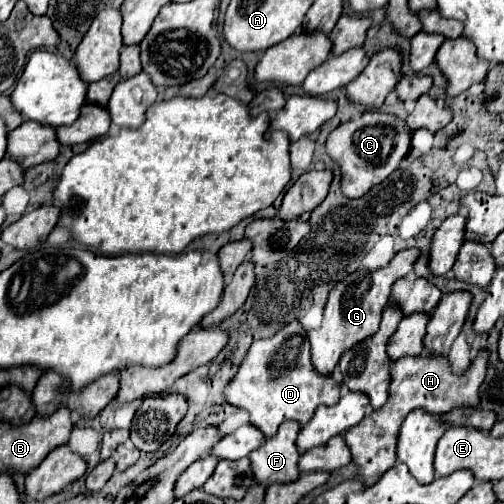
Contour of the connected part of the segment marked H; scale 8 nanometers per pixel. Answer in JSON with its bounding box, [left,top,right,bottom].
[343,351,487,487]

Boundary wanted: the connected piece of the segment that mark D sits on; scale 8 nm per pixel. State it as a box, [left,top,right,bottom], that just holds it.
[223,321,339,439]

